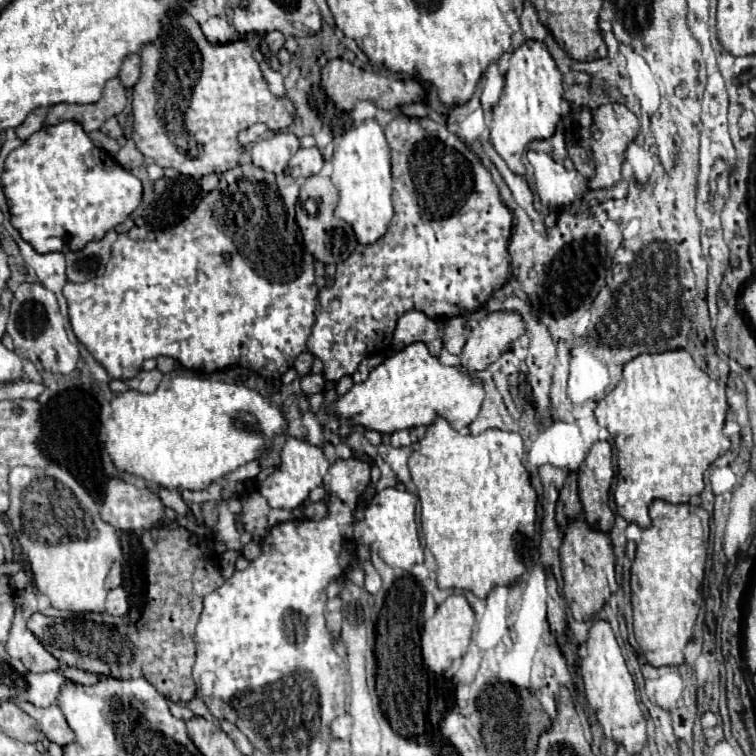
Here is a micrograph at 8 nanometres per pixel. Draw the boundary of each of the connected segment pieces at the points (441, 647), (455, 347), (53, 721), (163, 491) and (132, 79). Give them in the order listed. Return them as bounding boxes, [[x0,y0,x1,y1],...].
[[421,594,475,674],[443,316,471,354],[13,700,75,746],[155,488,189,516],[119,54,141,88]]

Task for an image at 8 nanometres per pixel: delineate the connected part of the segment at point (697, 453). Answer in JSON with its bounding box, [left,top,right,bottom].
[595,348,731,528]

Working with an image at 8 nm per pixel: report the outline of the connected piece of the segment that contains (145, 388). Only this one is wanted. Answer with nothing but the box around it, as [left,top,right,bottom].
[125,370,163,394]

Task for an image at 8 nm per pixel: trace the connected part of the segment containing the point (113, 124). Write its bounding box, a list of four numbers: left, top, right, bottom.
[101,118,123,138]

